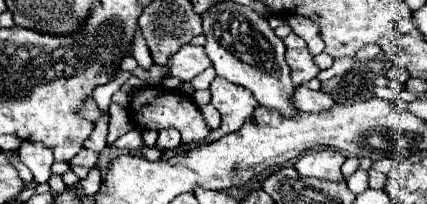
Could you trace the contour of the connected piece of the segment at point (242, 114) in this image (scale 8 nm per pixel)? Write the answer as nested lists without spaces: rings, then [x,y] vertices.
[[[217,77],[209,89],[213,95],[211,103],[221,113],[223,123],[219,129],[215,129],[211,133],[211,137],[207,137],[199,143],[193,141],[193,143],[181,145],[181,147],[200,148],[201,145],[209,145],[211,141],[217,141],[221,135],[229,135],[229,133],[241,129],[243,121],[247,121],[253,115],[253,111],[259,107],[253,93],[249,93],[247,89],[241,89],[241,85],[233,85],[233,83],[225,81],[223,77]]]

